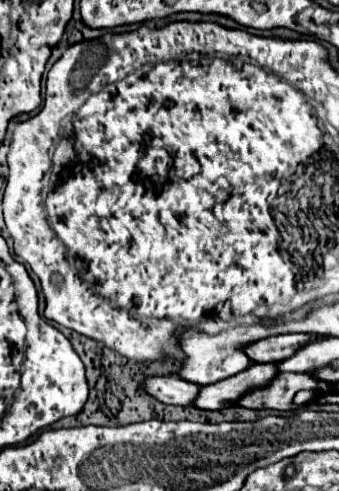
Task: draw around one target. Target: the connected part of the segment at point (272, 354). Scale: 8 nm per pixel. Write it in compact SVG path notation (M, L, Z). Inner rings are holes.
M287 333L287 335L273 335L267 339L261 339L245 349L251 361L255 363L279 363L289 359L293 353L297 353L303 345L309 341L317 341L321 335L307 335L307 333Z

